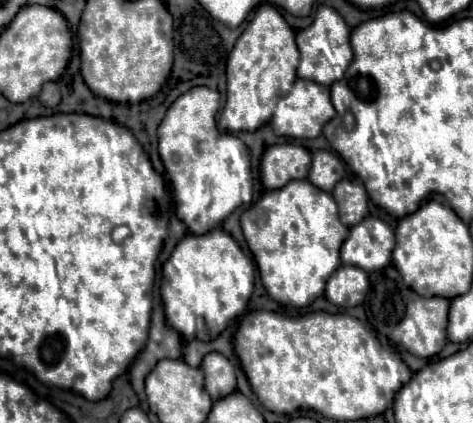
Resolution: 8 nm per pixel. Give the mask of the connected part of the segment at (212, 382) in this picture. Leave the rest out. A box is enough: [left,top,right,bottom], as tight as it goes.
[201,353,237,401]

